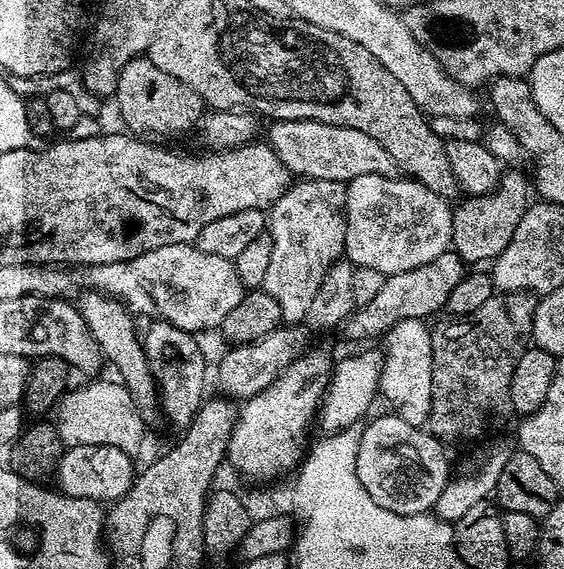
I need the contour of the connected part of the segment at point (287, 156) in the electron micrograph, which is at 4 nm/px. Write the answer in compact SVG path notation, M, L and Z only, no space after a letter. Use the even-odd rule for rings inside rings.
M277 120L269 125L266 143L295 177L347 185L349 180L362 174L397 175L396 163L386 146L370 138L370 134L362 134L362 130L323 124L317 120Z

